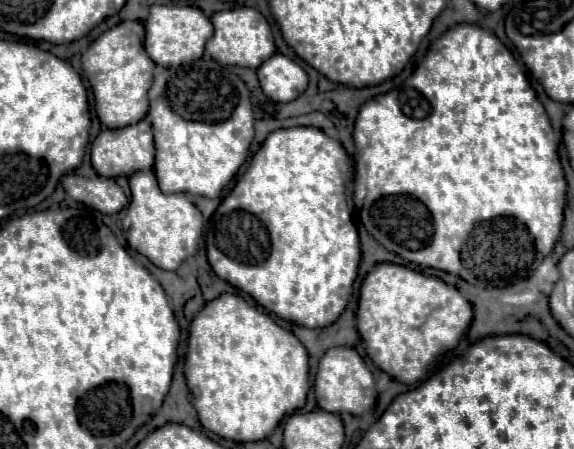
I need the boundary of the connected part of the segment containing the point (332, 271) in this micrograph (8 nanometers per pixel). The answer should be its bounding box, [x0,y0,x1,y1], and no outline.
[207,127,363,327]

